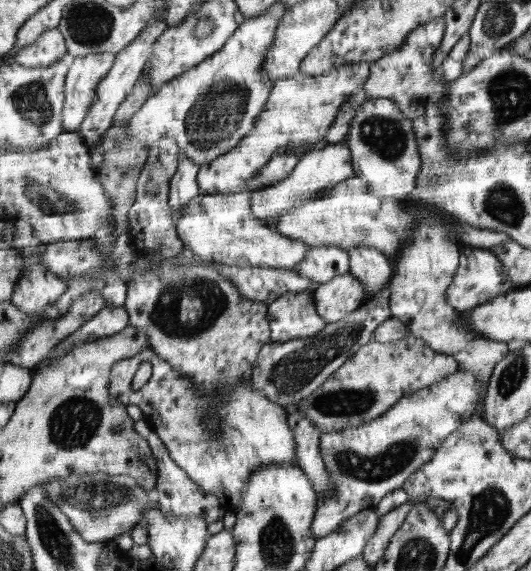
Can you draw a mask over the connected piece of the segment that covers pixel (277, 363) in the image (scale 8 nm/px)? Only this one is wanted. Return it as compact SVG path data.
M387 287L376 297L363 303L355 312L345 315L336 323L327 324L320 333L312 337L285 343L271 341L265 344L260 349L250 381L253 386L267 394L269 401L276 402L277 405L285 407L289 404L297 404L311 396L361 347L375 339L376 330L390 318L392 318L391 289Z

